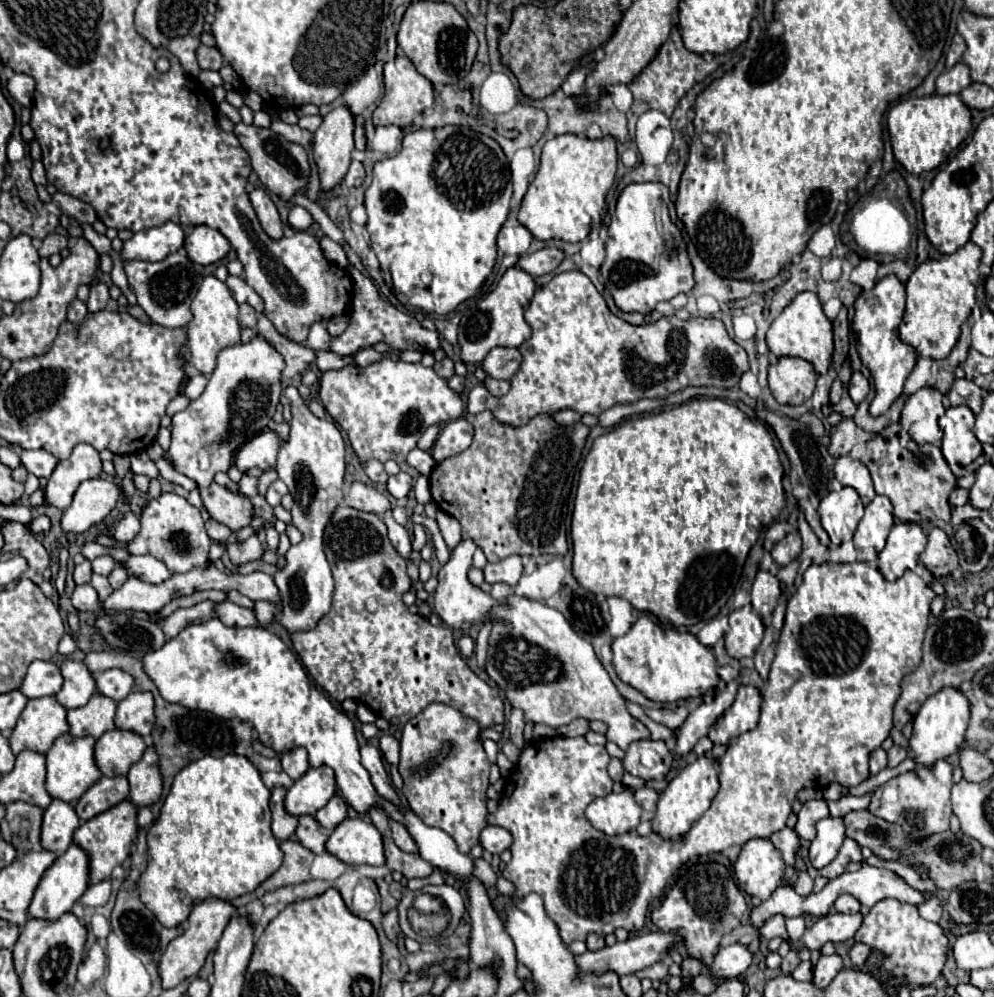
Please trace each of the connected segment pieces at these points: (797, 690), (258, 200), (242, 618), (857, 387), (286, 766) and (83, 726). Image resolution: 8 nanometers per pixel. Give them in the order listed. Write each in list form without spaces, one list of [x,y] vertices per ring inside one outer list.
[[[822,563],[822,565],[810,565],[804,573],[804,581],[802,585],[796,589],[796,593],[788,599],[788,609],[786,609],[786,619],[784,619],[784,627],[782,627],[782,635],[778,639],[776,645],[776,657],[772,661],[772,669],[770,669],[770,679],[768,679],[768,687],[766,691],[762,691],[762,711],[760,711],[760,721],[758,727],[754,731],[746,731],[740,737],[736,737],[724,757],[720,759],[720,791],[716,793],[710,809],[700,817],[700,821],[696,825],[692,825],[692,829],[688,831],[686,837],[682,837],[680,841],[664,841],[662,837],[656,837],[656,833],[650,833],[646,837],[640,837],[636,831],[628,831],[624,835],[618,837],[608,837],[602,831],[594,829],[590,825],[590,821],[584,817],[584,809],[588,807],[588,803],[596,797],[604,797],[606,793],[612,791],[612,779],[606,771],[606,765],[610,763],[610,755],[606,753],[604,747],[600,745],[590,745],[584,737],[556,737],[556,739],[544,739],[536,745],[526,745],[520,753],[518,765],[514,769],[514,775],[508,779],[504,795],[500,799],[498,811],[490,813],[488,825],[498,825],[504,827],[512,833],[514,843],[510,847],[512,851],[512,861],[504,867],[502,875],[512,881],[516,885],[516,897],[524,897],[524,893],[538,893],[544,899],[546,911],[548,915],[556,921],[556,925],[560,927],[560,935],[564,939],[564,943],[572,943],[576,939],[584,941],[586,935],[598,933],[598,935],[608,935],[614,933],[614,929],[624,927],[628,933],[636,933],[646,925],[646,915],[648,915],[648,907],[650,903],[662,895],[664,887],[668,885],[670,877],[680,869],[680,865],[684,861],[688,861],[690,857],[696,855],[708,855],[708,853],[718,853],[724,851],[730,845],[742,845],[752,837],[770,837],[772,833],[780,831],[786,827],[786,819],[792,813],[792,801],[796,797],[796,793],[804,787],[816,787],[816,789],[824,789],[828,783],[840,783],[844,787],[850,785],[858,785],[864,779],[868,779],[868,757],[870,753],[882,745],[882,741],[890,735],[892,729],[892,709],[894,703],[900,695],[900,683],[902,679],[912,673],[920,661],[922,661],[922,641],[924,641],[924,633],[928,629],[928,615],[930,615],[930,603],[934,599],[934,591],[912,571],[904,573],[900,579],[896,581],[886,581],[882,577],[882,573],[878,569],[872,569],[868,563]]]
[[[254,189],[250,193],[250,201],[252,201],[252,207],[262,223],[262,229],[272,237],[272,239],[280,239],[282,237],[282,221],[280,221],[280,215],[278,215],[278,209],[276,205],[272,203],[270,195],[264,191],[264,189]]]
[[[232,601],[216,603],[214,611],[216,611],[216,617],[228,627],[258,627],[254,611],[238,607]]]
[[[856,371],[856,373],[852,373],[852,379],[850,379],[850,387],[848,387],[848,391],[850,391],[852,401],[854,401],[856,405],[860,405],[860,403],[866,399],[868,391],[870,391],[870,383],[868,383],[868,379],[866,379],[860,371]]]
[[[298,747],[298,749],[292,749],[292,751],[288,751],[288,753],[284,753],[282,757],[280,757],[280,761],[282,761],[282,769],[288,773],[288,777],[290,779],[298,779],[298,777],[302,777],[306,771],[308,771],[308,753],[302,749],[302,747]]]
[[[98,693],[90,697],[90,701],[80,709],[68,711],[68,725],[72,737],[94,737],[100,739],[102,733],[114,729],[114,711],[116,703],[108,701],[108,697],[100,697]]]

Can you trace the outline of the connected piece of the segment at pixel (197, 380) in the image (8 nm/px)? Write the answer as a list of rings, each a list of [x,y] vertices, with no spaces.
[[[194,375],[194,377],[190,377],[190,381],[186,383],[186,389],[184,389],[184,395],[190,399],[190,401],[194,401],[194,399],[198,399],[204,391],[204,387],[206,387],[206,383],[208,383],[208,379],[206,379],[206,375]]]

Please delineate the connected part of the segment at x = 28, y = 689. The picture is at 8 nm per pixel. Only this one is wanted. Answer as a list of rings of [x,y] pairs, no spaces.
[[[34,661],[28,667],[20,693],[24,693],[28,699],[40,699],[40,697],[56,695],[60,691],[60,685],[62,685],[62,677],[58,665],[54,665],[52,661]]]

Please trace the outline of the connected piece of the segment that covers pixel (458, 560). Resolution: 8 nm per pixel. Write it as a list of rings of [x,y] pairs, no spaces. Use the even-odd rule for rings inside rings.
[[[468,539],[460,541],[454,547],[454,551],[450,555],[450,561],[438,573],[438,587],[436,587],[436,593],[434,593],[434,609],[436,609],[438,617],[442,619],[442,623],[448,629],[456,629],[456,631],[462,631],[462,633],[468,633],[474,623],[484,621],[490,615],[490,609],[496,603],[488,593],[484,593],[482,589],[474,587],[468,581],[468,569],[472,567],[474,551],[476,551],[476,545]]]

